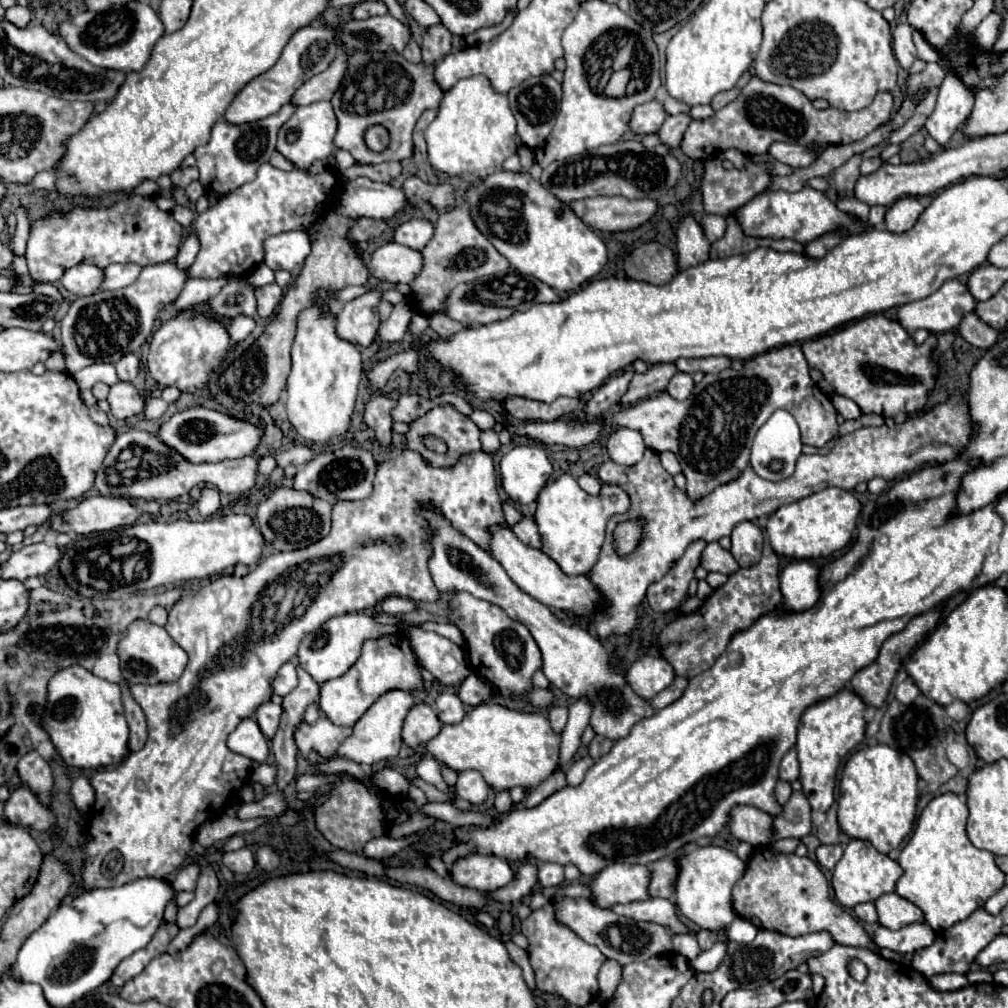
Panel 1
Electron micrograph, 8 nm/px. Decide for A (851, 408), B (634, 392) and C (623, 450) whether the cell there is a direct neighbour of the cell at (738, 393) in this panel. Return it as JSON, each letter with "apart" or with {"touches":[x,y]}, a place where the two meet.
{"A":{"touches":[833,405]},"B":{"touches":[644,399]},"C":{"touches":[636,431]}}

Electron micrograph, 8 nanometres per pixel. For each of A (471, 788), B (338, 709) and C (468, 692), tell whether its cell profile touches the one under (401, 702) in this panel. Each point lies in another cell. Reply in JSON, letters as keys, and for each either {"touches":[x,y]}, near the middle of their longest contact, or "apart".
{"A":"apart","B":{"touches":[377,699]},"C":"apart"}

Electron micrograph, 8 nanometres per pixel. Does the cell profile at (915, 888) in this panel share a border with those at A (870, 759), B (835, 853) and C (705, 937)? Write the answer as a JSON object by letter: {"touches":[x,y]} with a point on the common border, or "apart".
{"A":{"touches":[914,825]},"B":"apart","C":"apart"}

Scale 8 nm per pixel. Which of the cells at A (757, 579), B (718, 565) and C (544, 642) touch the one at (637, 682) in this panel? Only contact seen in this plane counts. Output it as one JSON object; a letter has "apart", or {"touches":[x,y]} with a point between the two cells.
{"A":{"touches":[667,662]},"B":"apart","C":{"touches":[632,689]}}

